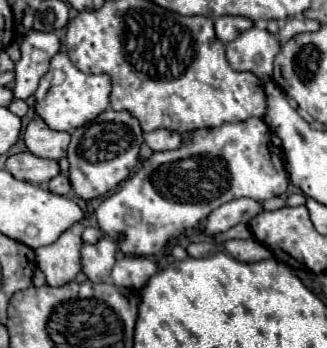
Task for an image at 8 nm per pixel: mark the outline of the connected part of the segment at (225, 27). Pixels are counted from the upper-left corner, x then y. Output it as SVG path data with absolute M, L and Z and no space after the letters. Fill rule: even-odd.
M219 16L219 18L215 18L215 34L223 44L235 40L241 32L245 32L251 26L253 26L253 22L249 18L241 18L241 16Z

